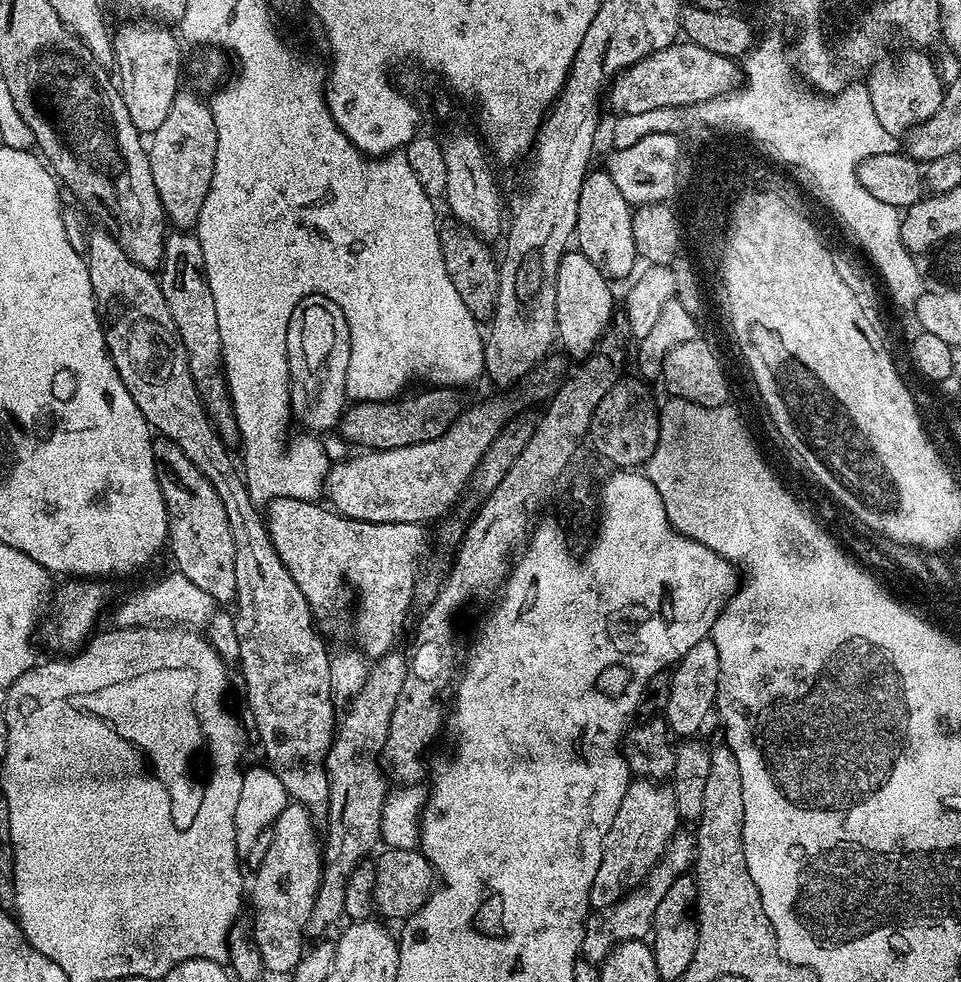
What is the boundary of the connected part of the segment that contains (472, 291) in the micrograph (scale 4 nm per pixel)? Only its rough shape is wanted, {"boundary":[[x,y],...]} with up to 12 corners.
{"boundary":[[455,218],[439,225],[446,274],[477,322],[496,312],[500,269]]}

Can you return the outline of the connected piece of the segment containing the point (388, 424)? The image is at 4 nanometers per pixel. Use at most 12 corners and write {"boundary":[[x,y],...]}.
{"boundary":[[461,393],[349,403],[338,433],[378,451],[441,438]]}

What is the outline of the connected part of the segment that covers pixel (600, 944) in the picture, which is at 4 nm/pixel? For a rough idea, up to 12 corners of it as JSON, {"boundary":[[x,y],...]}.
{"boundary":[[665,851],[651,872],[584,929],[580,956],[597,966],[614,945],[644,940],[691,851]]}

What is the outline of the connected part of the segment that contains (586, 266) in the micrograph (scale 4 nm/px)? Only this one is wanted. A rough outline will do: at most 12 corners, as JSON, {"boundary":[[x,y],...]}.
{"boundary":[[580,251],[560,259],[556,334],[587,357],[612,320],[609,277]]}

